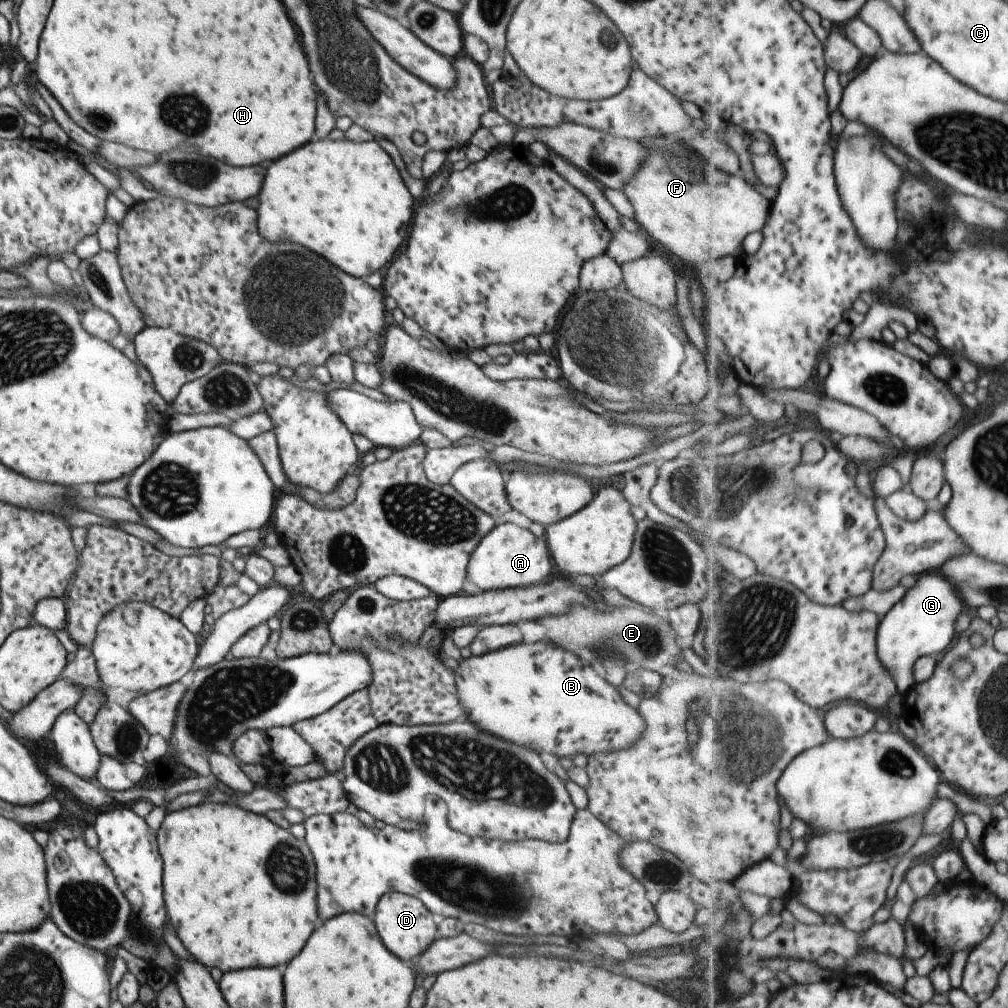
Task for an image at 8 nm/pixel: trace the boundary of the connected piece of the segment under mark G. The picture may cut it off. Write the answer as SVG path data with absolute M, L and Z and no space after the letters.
M930 572L918 577L909 596L898 604L880 626L879 658L899 685L899 692L908 695L916 686L915 668L924 656L941 657L954 642L956 620L964 609L964 602L955 585L940 572Z

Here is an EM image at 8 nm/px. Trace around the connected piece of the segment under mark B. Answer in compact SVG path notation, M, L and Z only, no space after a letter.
M536 642L530 646L518 644L481 656L472 655L468 659L462 658L459 663L455 680L459 702L467 713L464 719L476 722L482 730L508 742L534 748L534 752L546 751L560 758L580 753L590 757L595 753L610 752L614 748L617 751L632 742L644 726L637 709L626 704L618 690L596 668L584 666L576 656L566 654L560 648L552 648L546 642Z

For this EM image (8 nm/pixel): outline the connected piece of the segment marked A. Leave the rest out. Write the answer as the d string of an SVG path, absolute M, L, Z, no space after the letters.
M514 524L496 525L487 536L484 536L470 554L465 569L465 580L475 584L481 591L506 591L507 589L532 587L550 579L546 578L546 576L555 575L556 568L551 560L546 539L536 538L531 531Z

